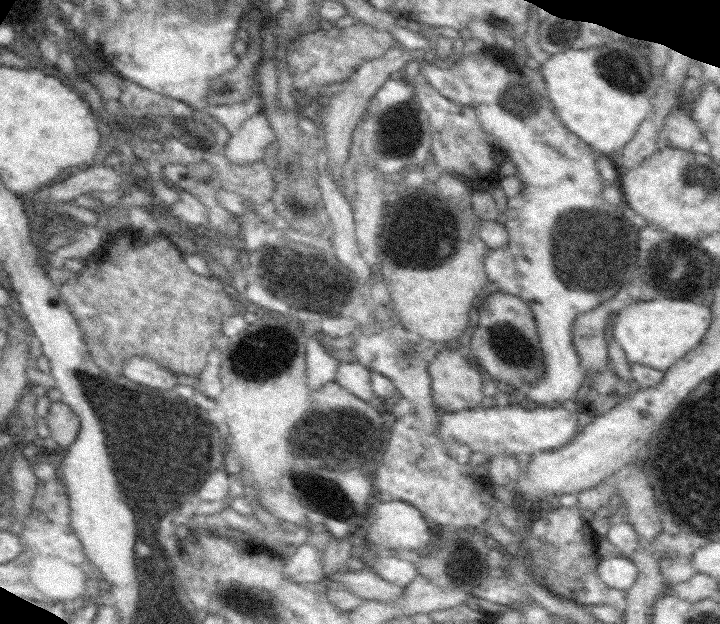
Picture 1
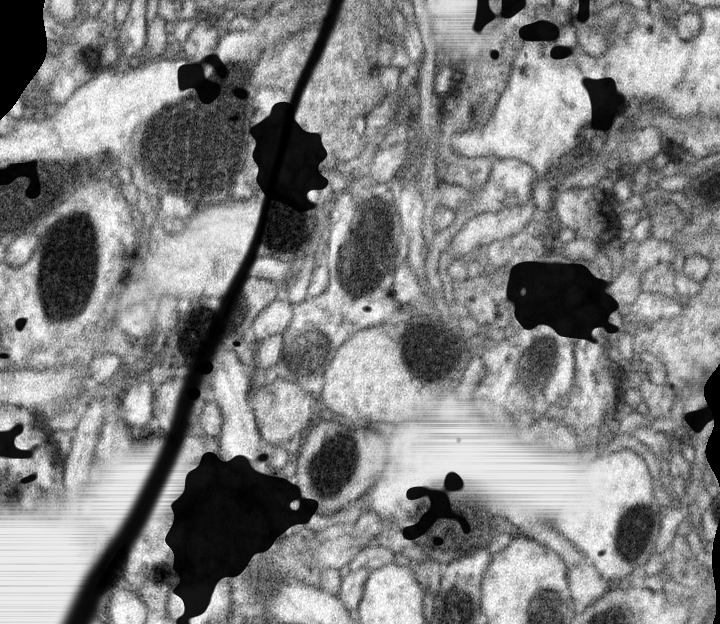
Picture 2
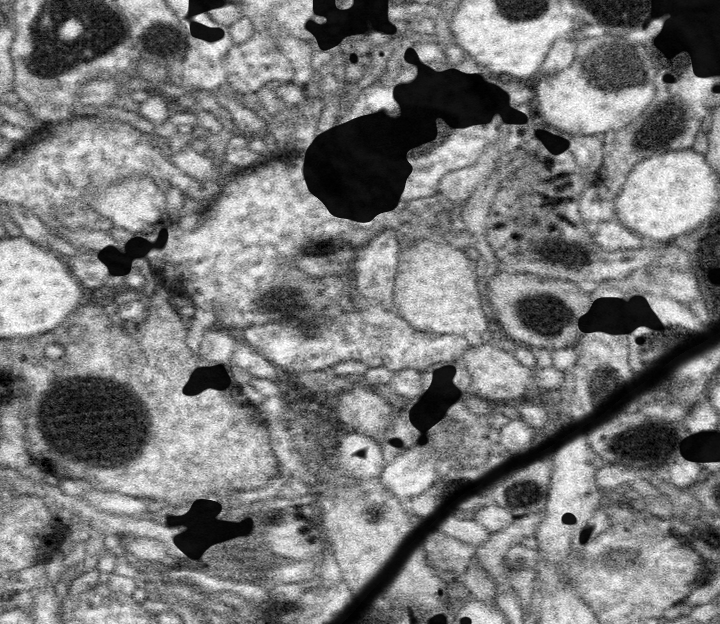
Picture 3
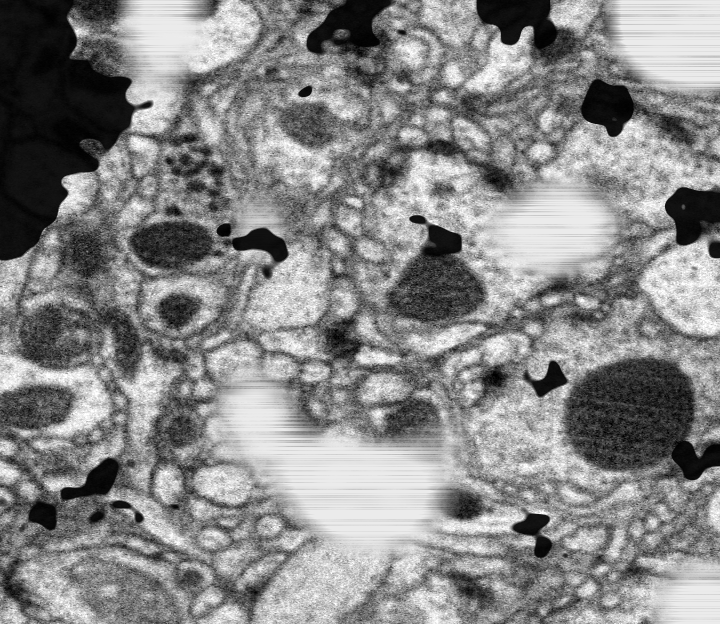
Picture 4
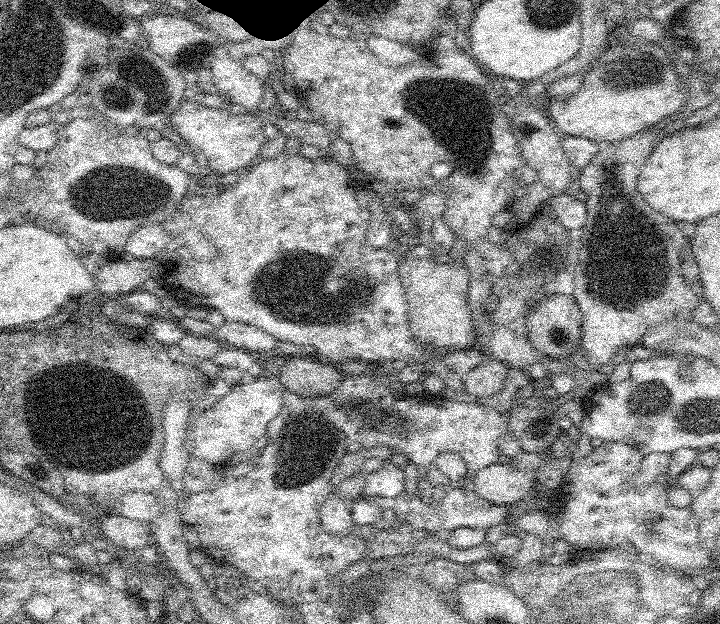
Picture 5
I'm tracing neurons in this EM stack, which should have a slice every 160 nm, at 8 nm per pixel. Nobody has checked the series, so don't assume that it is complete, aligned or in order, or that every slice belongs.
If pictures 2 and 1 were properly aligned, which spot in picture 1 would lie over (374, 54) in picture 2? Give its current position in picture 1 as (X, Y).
(124, 226)

